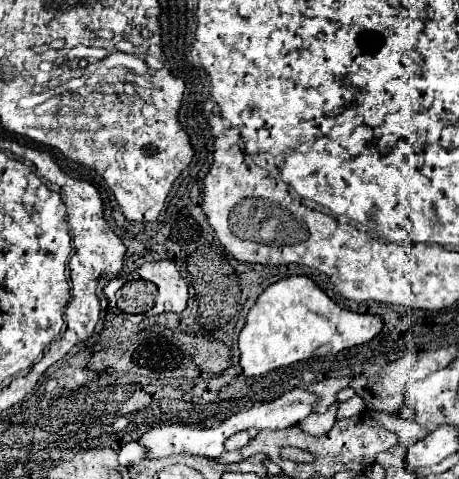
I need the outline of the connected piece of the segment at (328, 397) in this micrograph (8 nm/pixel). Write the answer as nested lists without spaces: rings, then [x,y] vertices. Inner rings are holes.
[[[336,377],[336,379],[324,379],[324,381],[310,385],[308,391],[320,395],[320,403],[314,407],[314,413],[324,413],[336,401],[338,391],[348,387],[350,381],[352,381],[352,377]]]

